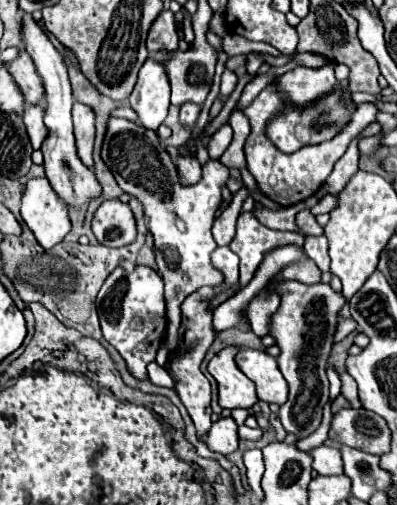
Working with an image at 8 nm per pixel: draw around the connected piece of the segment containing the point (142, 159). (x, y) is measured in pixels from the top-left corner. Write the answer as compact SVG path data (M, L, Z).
M112 118L108 122L106 140L102 146L102 158L112 170L116 182L126 194L136 196L144 210L150 232L154 234L154 252L158 272L164 278L166 314L168 314L168 348L176 348L176 332L180 326L180 304L188 292L202 286L220 284L222 276L212 268L210 254L216 248L212 238L212 222L222 202L222 188L228 184L230 172L220 160L208 160L202 166L202 178L196 184L184 186L180 182L176 164L166 152L166 144L154 130L148 130L136 122L124 118Z

